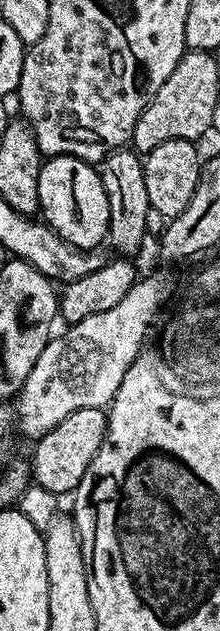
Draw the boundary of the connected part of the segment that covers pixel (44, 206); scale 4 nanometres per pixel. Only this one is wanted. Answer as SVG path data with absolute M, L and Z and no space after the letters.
M55 155L46 158L39 173L39 201L44 222L63 241L80 249L91 251L106 242L109 223L108 197L104 191L101 172L92 163L84 163L73 155Z

